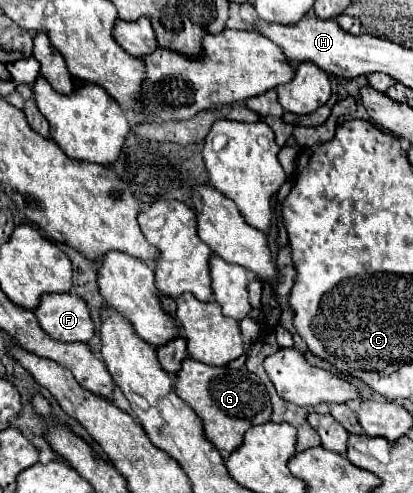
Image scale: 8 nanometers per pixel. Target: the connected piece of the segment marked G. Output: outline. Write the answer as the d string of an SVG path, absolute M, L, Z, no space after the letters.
M185 359L179 373L175 375L175 391L193 411L197 411L199 419L203 419L207 439L219 451L223 451L223 455L235 451L241 445L243 435L249 427L267 423L271 417L269 393L263 381L257 375L249 373L245 367L209 367L195 359Z

